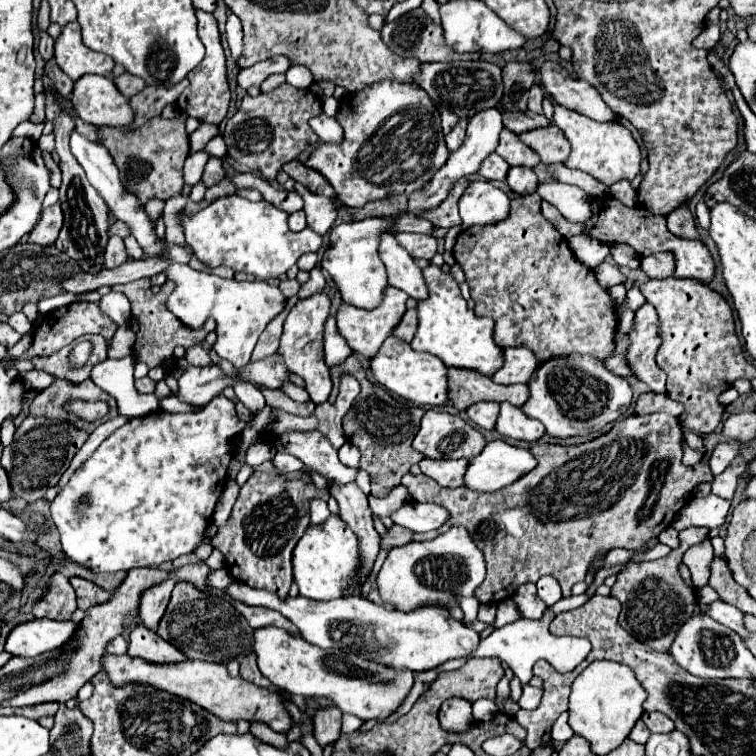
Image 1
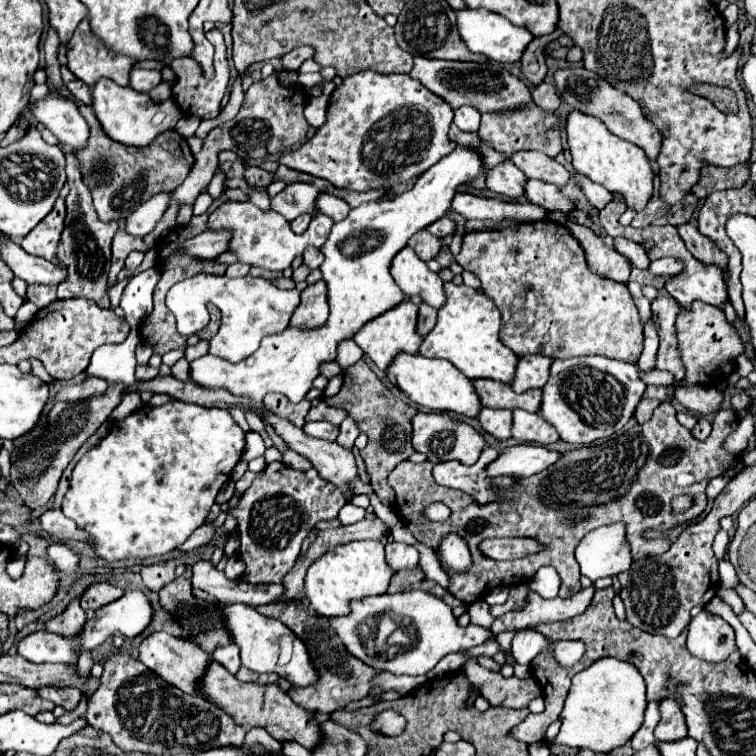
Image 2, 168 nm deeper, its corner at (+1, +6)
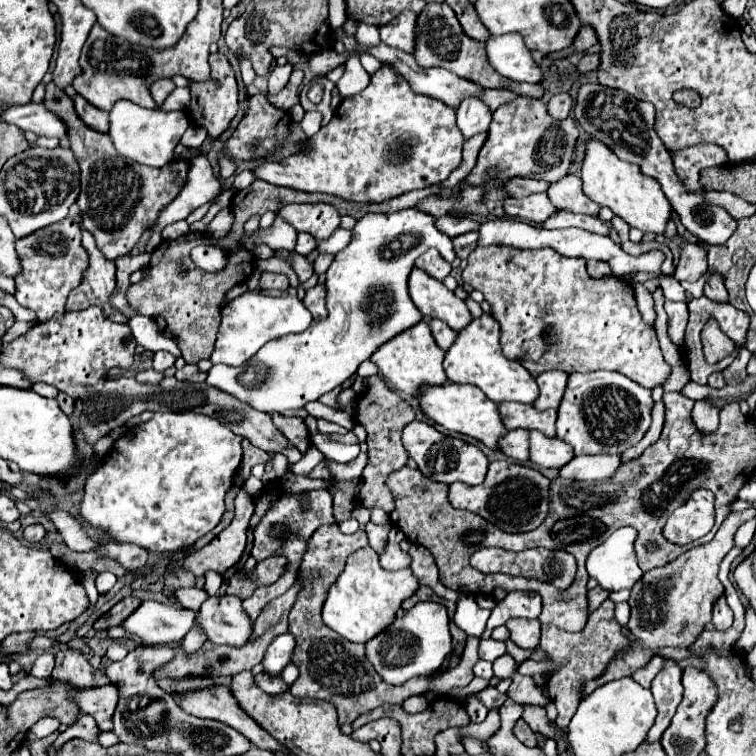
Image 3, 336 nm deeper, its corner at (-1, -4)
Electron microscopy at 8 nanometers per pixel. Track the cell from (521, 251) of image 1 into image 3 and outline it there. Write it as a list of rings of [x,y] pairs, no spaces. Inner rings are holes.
[[[507,245],[477,247],[463,269],[463,281],[481,291],[485,301],[491,305],[491,315],[501,325],[503,355],[519,359],[531,375],[541,375],[551,369],[565,373],[609,369],[647,389],[661,387],[669,379],[671,367],[661,355],[655,329],[639,315],[633,287],[625,279],[617,277],[589,277],[585,271],[585,259],[569,259],[559,255],[555,249],[515,249]]]

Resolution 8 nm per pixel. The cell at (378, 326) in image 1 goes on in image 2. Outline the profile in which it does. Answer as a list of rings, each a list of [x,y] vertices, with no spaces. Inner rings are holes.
[[[409,299],[401,301],[399,305],[395,305],[393,309],[381,313],[379,317],[367,321],[355,335],[353,341],[363,349],[363,353],[379,367],[379,369],[387,369],[389,361],[397,355],[397,351],[405,351],[405,353],[417,353],[419,345],[421,345],[421,335],[417,335],[415,331],[415,323],[417,323],[417,305],[411,303]]]

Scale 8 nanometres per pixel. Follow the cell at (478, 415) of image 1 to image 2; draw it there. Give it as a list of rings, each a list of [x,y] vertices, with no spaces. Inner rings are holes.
[[[481,407],[479,411],[479,423],[481,427],[491,433],[497,439],[507,439],[509,429],[511,429],[511,409],[489,409],[489,407]]]

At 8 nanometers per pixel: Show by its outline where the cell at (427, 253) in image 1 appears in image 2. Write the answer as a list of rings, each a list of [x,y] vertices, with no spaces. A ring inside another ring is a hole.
[[[421,229],[419,233],[415,233],[415,235],[409,239],[409,247],[417,253],[419,259],[429,261],[429,259],[433,259],[433,257],[439,253],[441,243],[439,243],[439,239],[437,239],[435,235],[431,235],[431,233],[427,233],[425,229]]]

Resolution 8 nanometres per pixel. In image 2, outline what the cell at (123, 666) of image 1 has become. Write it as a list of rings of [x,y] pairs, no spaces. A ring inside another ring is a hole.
[[[211,661],[207,665],[207,671],[197,681],[197,689],[209,703],[223,709],[243,729],[263,727],[277,741],[297,741],[307,749],[313,749],[319,743],[319,723],[313,719],[313,713],[301,709],[299,705],[293,705],[291,697],[283,693],[277,683],[243,683],[235,675],[231,675],[221,663]]]

